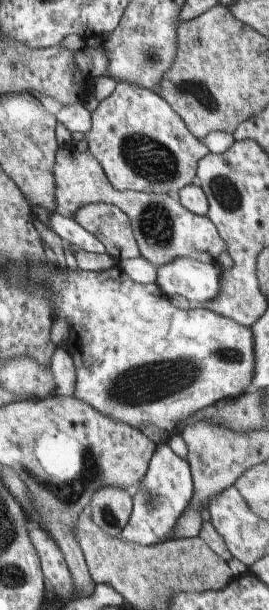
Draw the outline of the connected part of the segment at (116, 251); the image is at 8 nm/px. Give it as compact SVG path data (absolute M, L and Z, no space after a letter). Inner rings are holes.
M89 204L82 207L72 219L102 243L105 254L117 263L139 256L127 216L111 204Z

